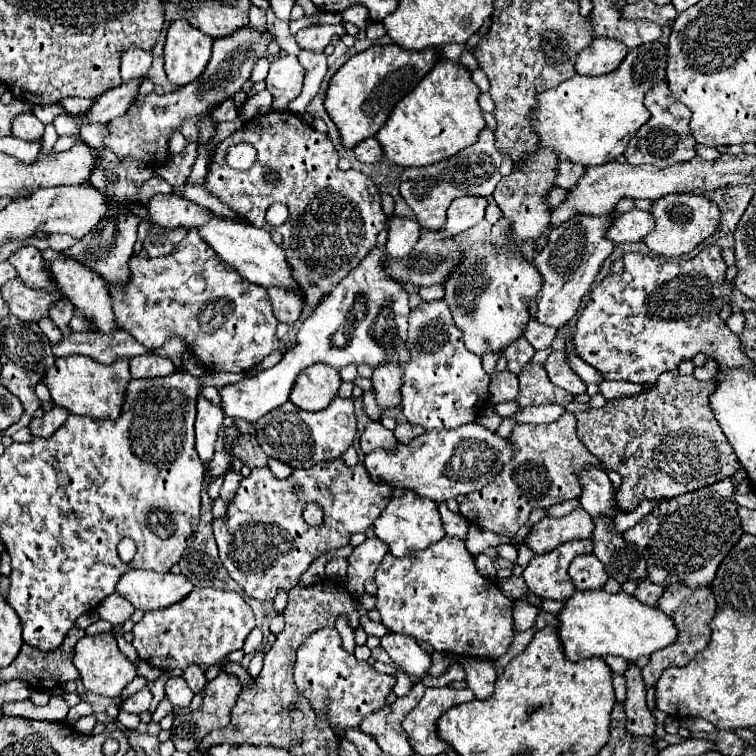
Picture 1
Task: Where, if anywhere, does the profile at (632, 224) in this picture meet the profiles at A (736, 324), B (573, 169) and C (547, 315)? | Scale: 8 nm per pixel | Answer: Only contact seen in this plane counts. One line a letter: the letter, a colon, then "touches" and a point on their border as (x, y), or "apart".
A: apart
B: apart
C: touches (608, 228)

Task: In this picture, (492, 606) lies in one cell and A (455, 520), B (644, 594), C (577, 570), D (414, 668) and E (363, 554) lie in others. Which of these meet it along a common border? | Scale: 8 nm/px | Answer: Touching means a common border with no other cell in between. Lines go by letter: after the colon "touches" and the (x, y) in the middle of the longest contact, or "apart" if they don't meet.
A: touches (455, 536)
B: apart
C: apart
D: touches (406, 635)
E: touches (379, 565)

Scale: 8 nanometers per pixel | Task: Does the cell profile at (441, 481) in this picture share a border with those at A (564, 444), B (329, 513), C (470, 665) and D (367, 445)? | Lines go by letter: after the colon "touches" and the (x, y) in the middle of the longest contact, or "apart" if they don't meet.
A: touches (500, 470)
B: touches (375, 479)
C: apart
D: touches (383, 448)

